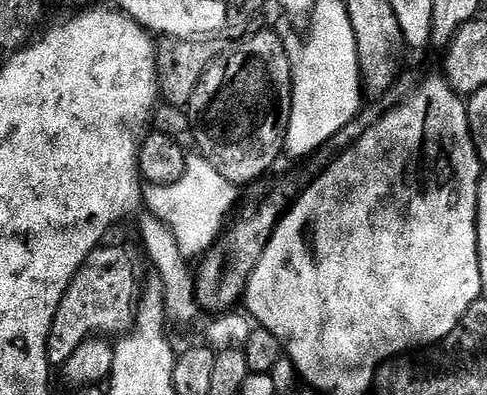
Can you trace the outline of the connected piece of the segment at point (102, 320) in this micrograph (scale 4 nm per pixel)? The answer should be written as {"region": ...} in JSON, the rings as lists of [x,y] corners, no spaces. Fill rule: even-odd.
{"region":[[[107,247],[95,249],[86,265],[79,269],[63,301],[59,303],[47,339],[47,358],[52,365],[62,365],[69,352],[68,346],[74,345],[76,341],[82,342],[96,334],[103,338],[112,338],[115,335],[118,337],[130,332],[135,323],[137,297],[141,292],[141,284],[135,281],[139,272],[131,268],[131,256],[125,249]],[[62,340],[67,343],[66,346],[59,344]]]}

